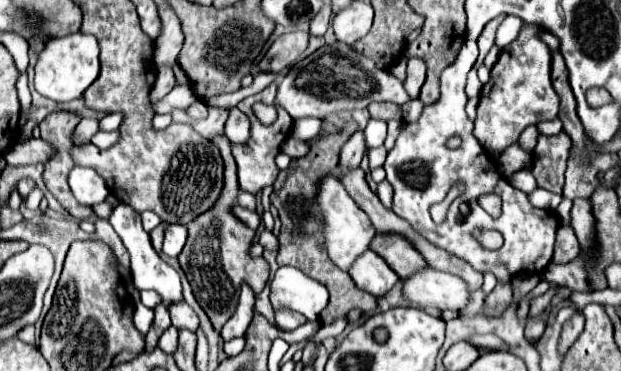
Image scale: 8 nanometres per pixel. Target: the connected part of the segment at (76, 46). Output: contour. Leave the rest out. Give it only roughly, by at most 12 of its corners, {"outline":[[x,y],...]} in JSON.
{"outline":[[93,35],[53,37],[39,53],[35,89],[73,101],[99,75]]}

